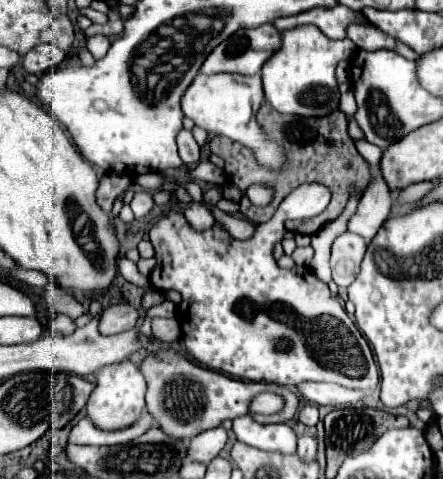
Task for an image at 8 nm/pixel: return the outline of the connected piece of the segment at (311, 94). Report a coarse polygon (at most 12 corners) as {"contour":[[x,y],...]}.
{"contour":[[317,27],[283,31],[263,65],[265,99],[281,113],[339,109],[335,67],[357,51]]}

